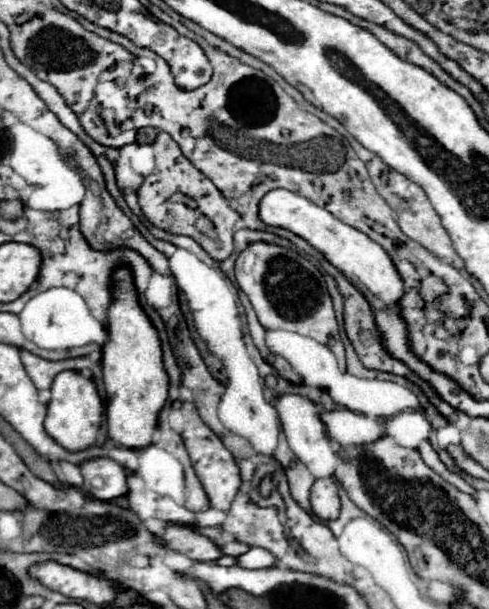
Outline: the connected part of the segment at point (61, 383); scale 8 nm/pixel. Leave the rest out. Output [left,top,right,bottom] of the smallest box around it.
[45,371,103,451]

